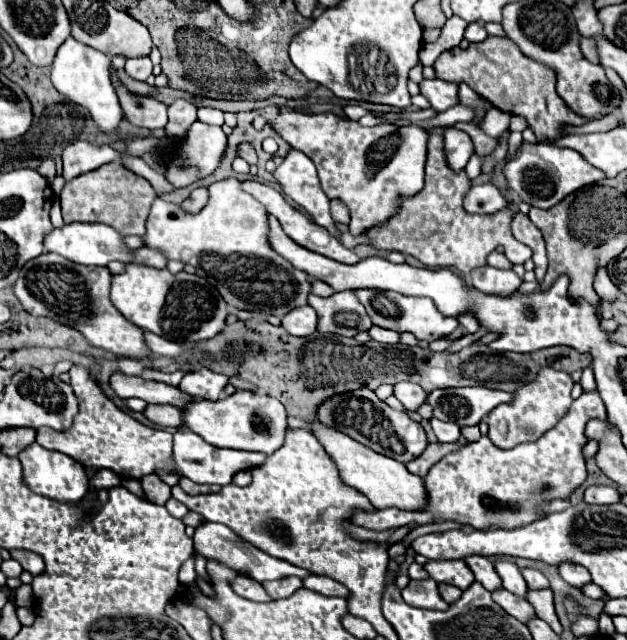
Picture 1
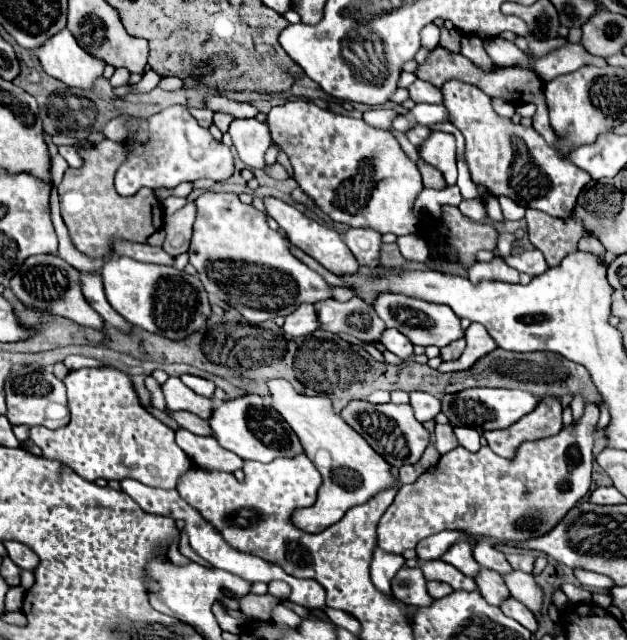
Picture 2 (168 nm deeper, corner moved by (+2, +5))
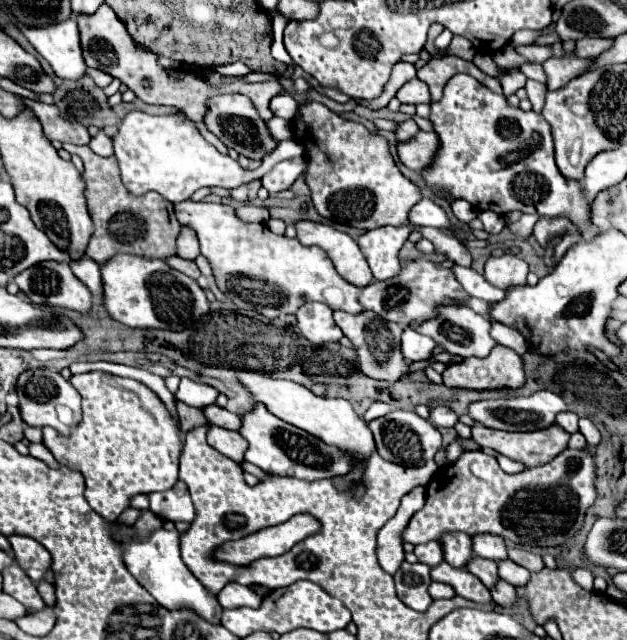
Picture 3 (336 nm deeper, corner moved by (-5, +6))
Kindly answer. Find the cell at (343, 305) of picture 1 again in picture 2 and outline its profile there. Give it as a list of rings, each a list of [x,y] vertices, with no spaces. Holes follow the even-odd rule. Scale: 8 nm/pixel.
[[[357,295],[345,303],[329,299],[317,301],[313,305],[323,331],[347,333],[359,341],[371,343],[379,341],[379,335],[385,329],[385,323],[377,317],[373,307]]]

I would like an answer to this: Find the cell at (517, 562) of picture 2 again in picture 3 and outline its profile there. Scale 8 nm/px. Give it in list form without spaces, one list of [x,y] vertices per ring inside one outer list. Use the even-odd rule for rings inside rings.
[[[510,548],[508,558],[512,562],[524,566],[530,572],[540,572],[544,568],[544,562],[542,562],[540,554],[534,554],[534,552],[528,552],[528,550],[522,550],[522,548]]]

